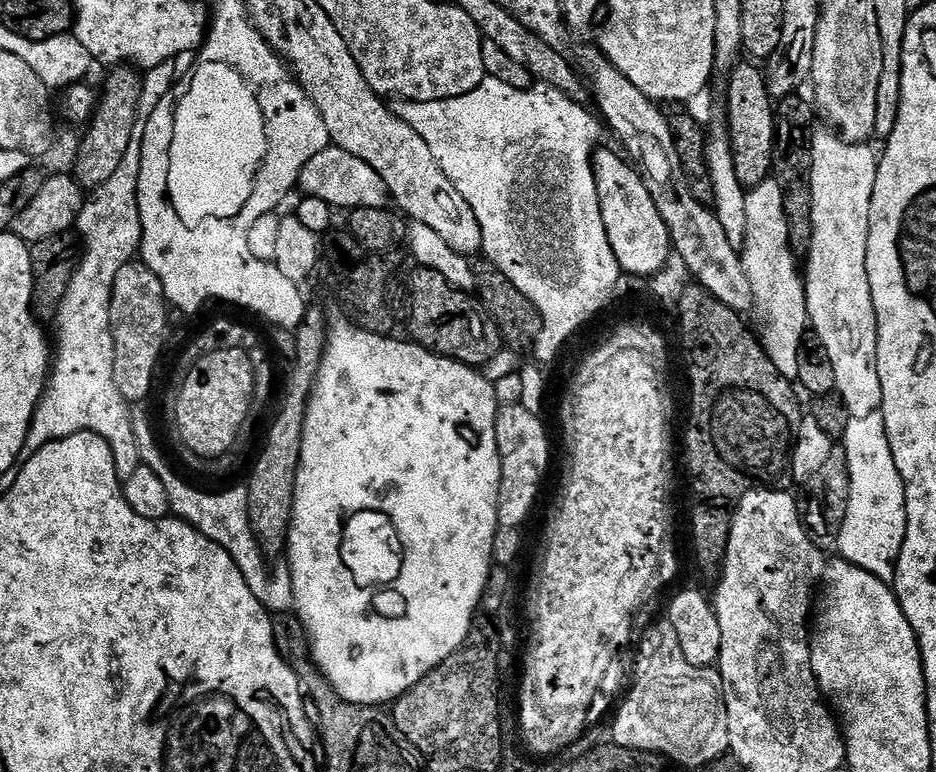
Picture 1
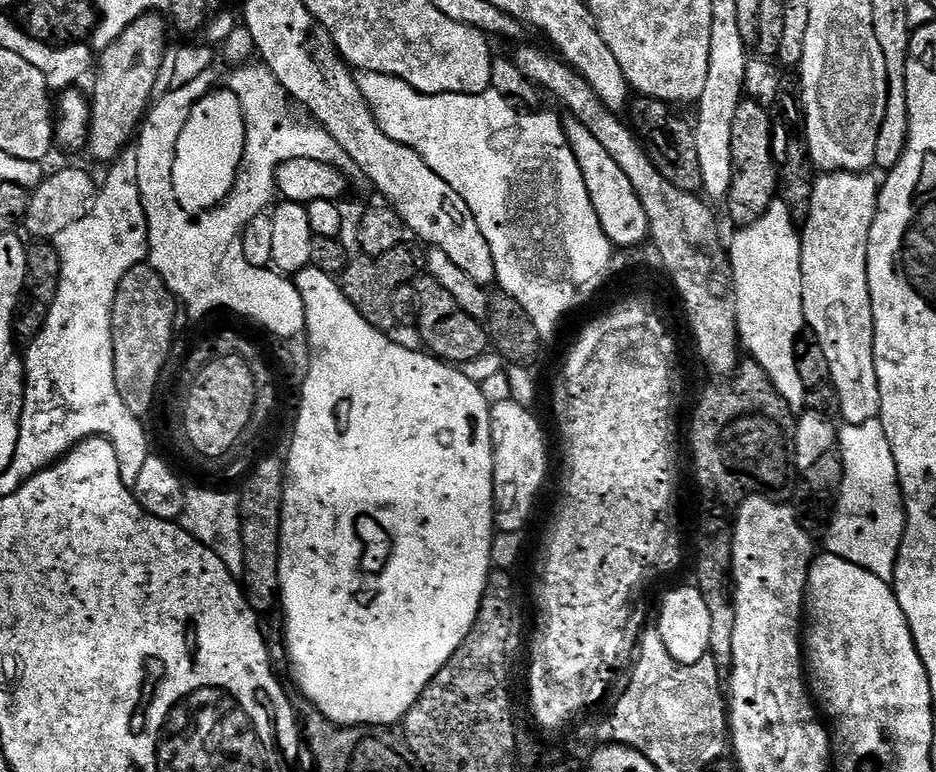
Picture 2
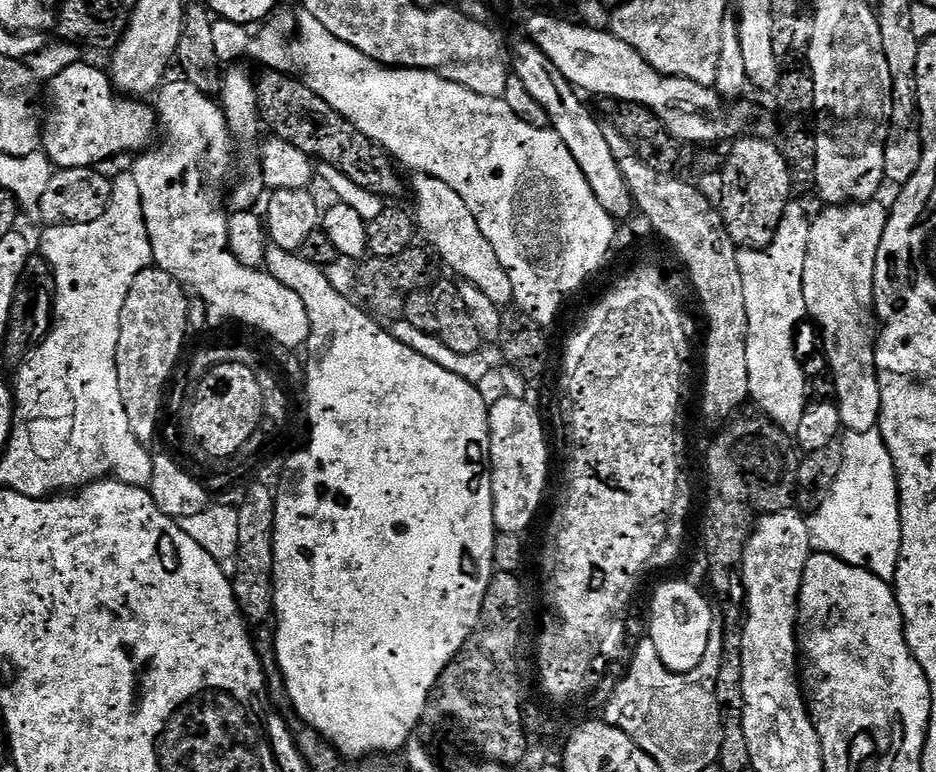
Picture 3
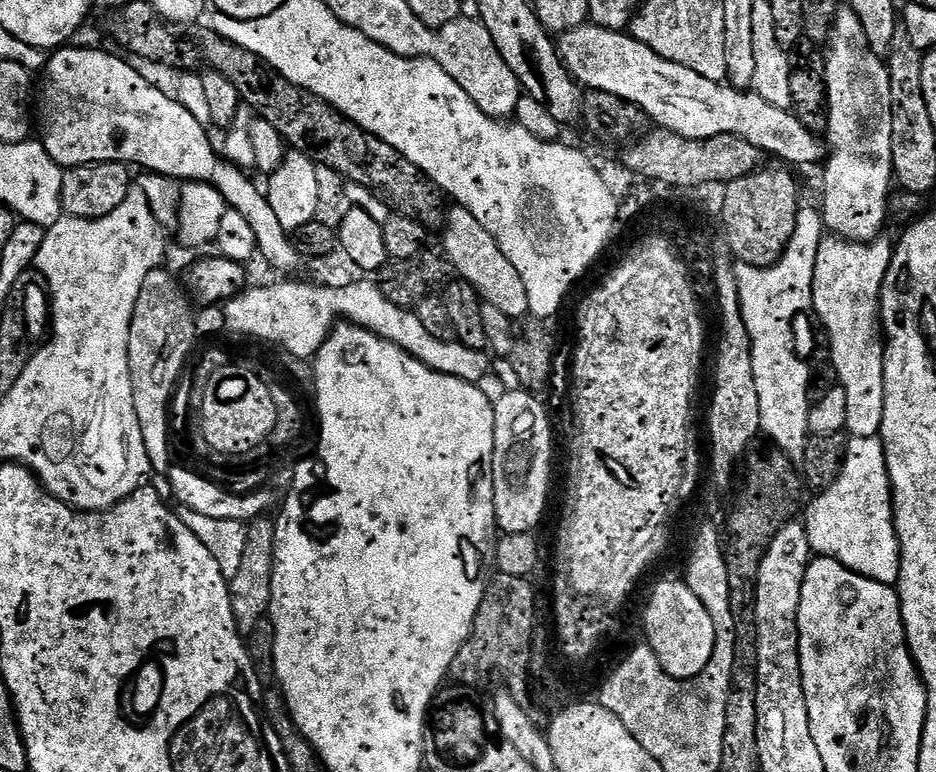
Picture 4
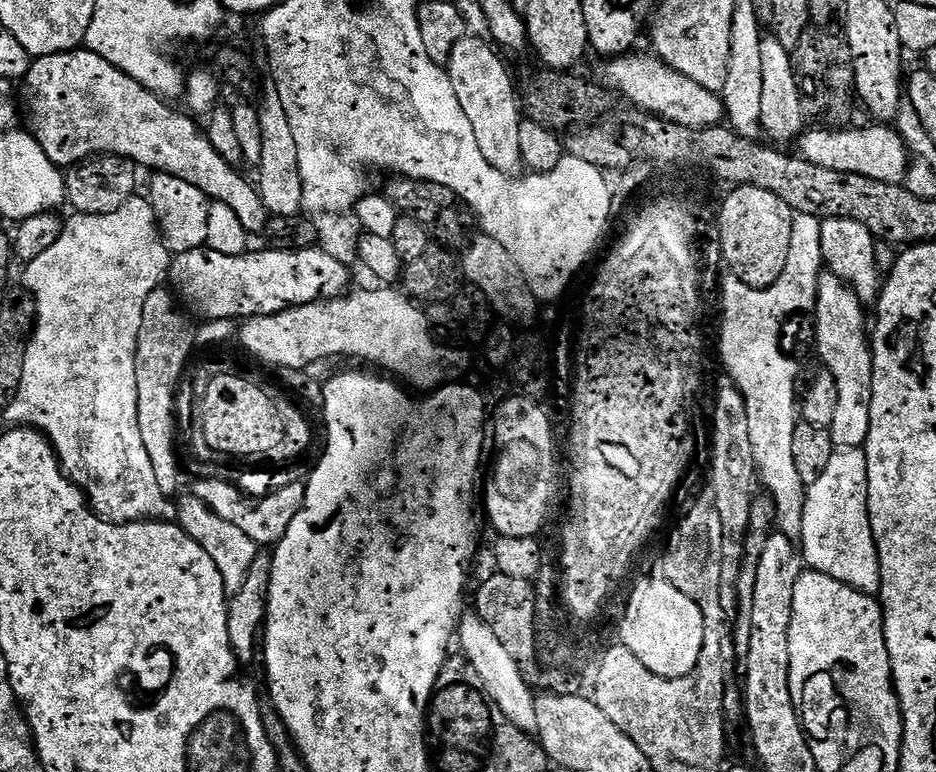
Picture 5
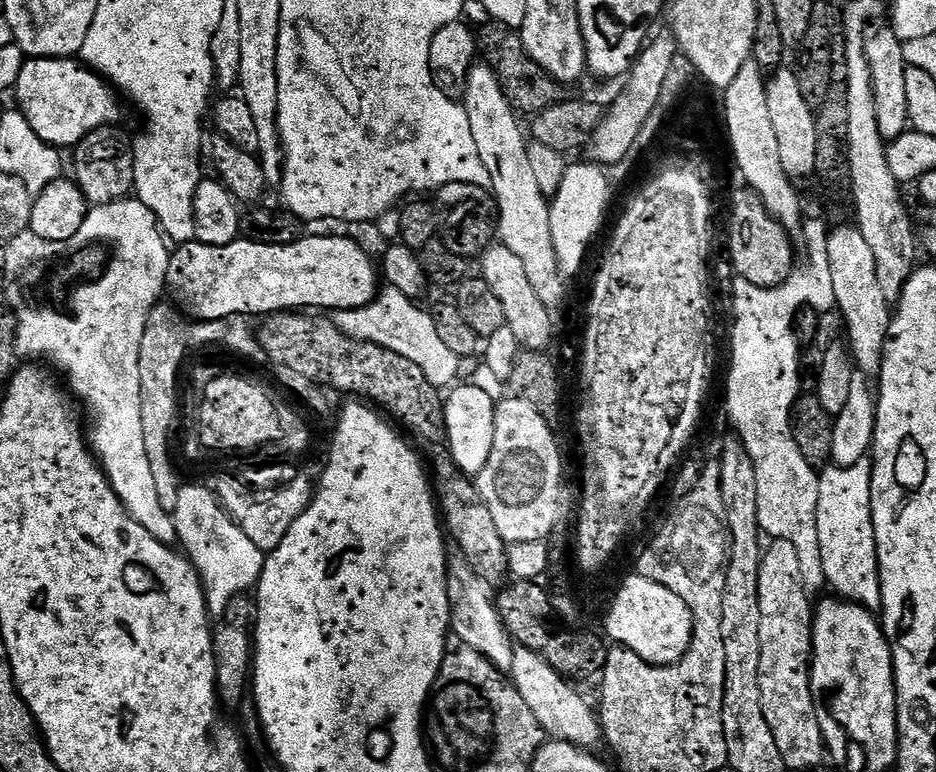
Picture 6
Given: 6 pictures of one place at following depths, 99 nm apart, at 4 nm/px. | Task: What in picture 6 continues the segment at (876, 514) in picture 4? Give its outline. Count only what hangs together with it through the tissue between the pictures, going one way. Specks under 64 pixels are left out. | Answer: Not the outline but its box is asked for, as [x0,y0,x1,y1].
[818,458,880,610]

